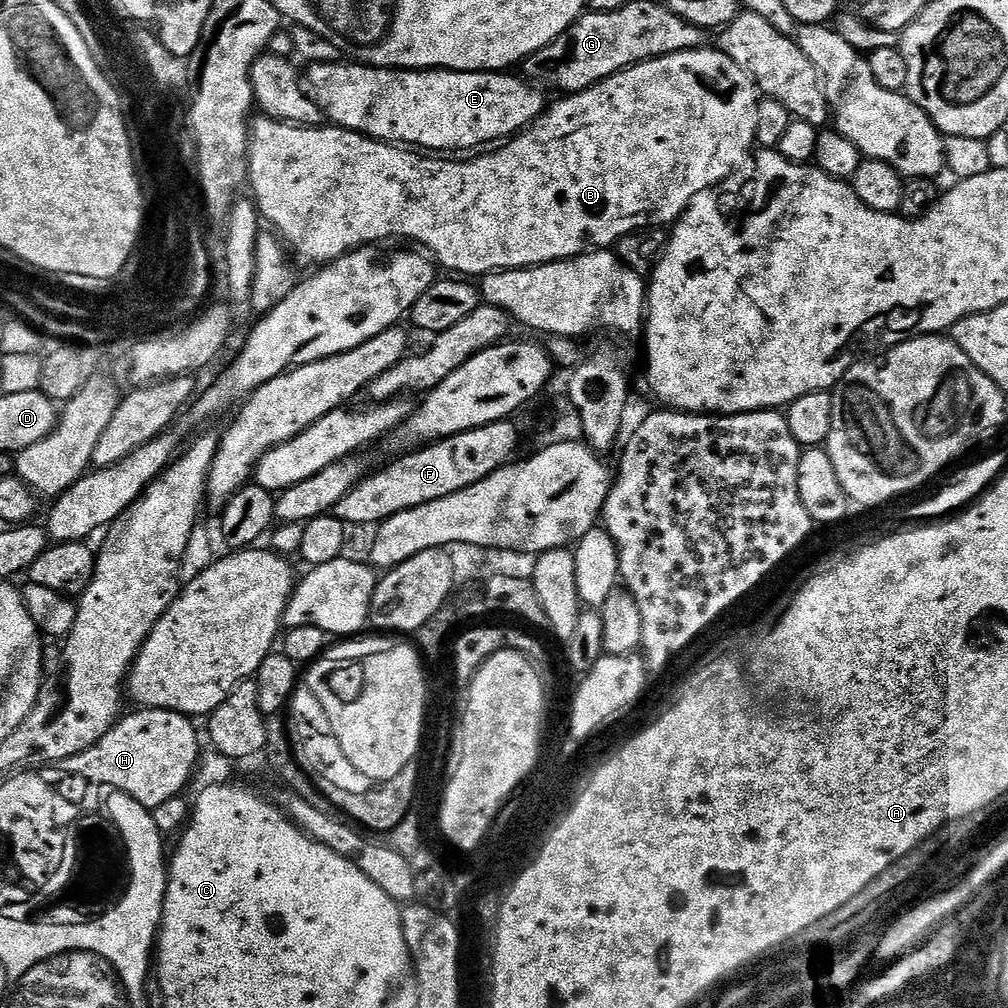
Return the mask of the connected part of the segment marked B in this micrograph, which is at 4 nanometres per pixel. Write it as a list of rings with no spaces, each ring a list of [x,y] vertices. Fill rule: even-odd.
[[[708,47],[691,48],[685,52],[675,52],[647,60],[632,68],[615,72],[597,84],[582,89],[581,92],[565,95],[560,98],[564,100],[558,101],[553,108],[551,105],[543,116],[529,124],[523,132],[501,143],[492,150],[497,152],[492,152],[489,156],[476,154],[471,158],[437,158],[435,155],[421,154],[404,146],[371,140],[360,132],[351,132],[345,128],[289,124],[260,114],[251,121],[248,138],[247,183],[250,188],[252,184],[250,196],[255,201],[256,211],[262,217],[263,223],[283,241],[287,251],[297,261],[300,259],[304,264],[316,264],[315,266],[330,264],[356,248],[379,245],[379,240],[413,240],[414,243],[421,244],[416,245],[421,249],[429,248],[424,250],[430,253],[431,259],[443,271],[444,268],[448,271],[445,273],[455,274],[460,278],[483,278],[490,272],[507,272],[509,268],[537,268],[539,264],[569,260],[571,256],[582,256],[585,252],[608,250],[624,236],[643,233],[646,228],[667,229],[675,224],[695,196],[702,194],[707,188],[724,183],[737,168],[743,168],[753,155],[761,93],[753,84],[751,76],[747,76],[725,52]]]

